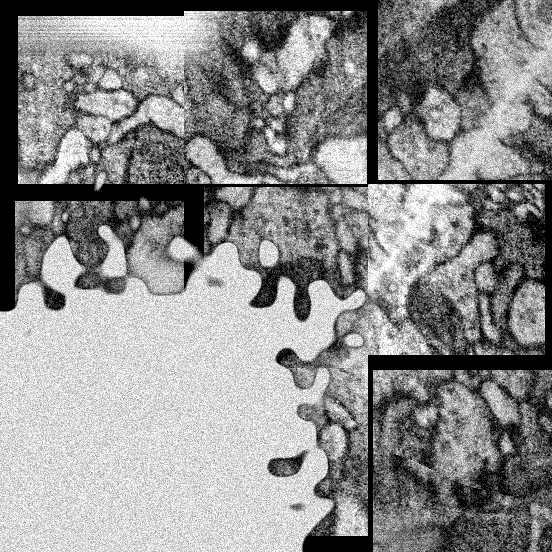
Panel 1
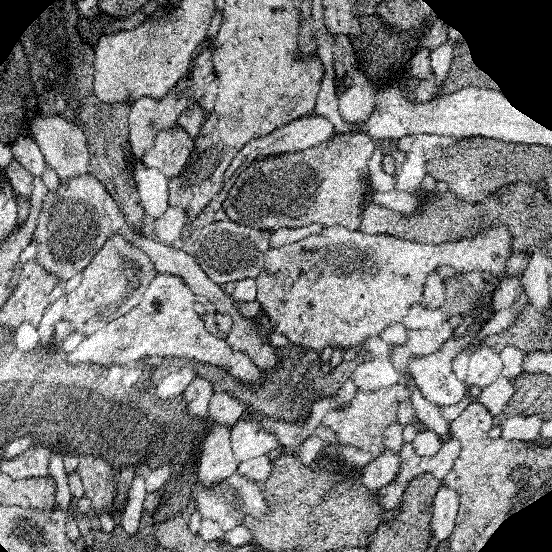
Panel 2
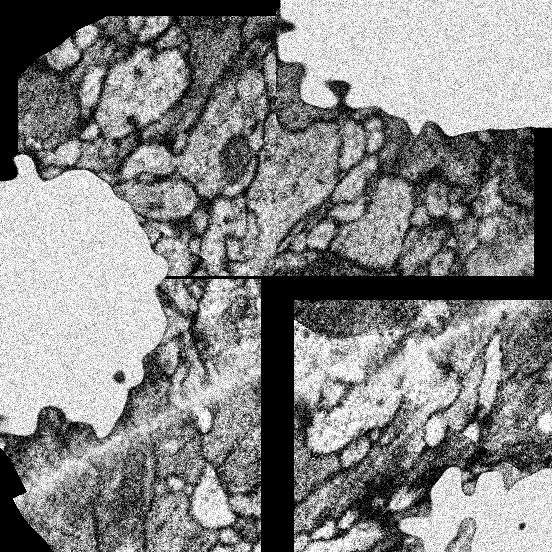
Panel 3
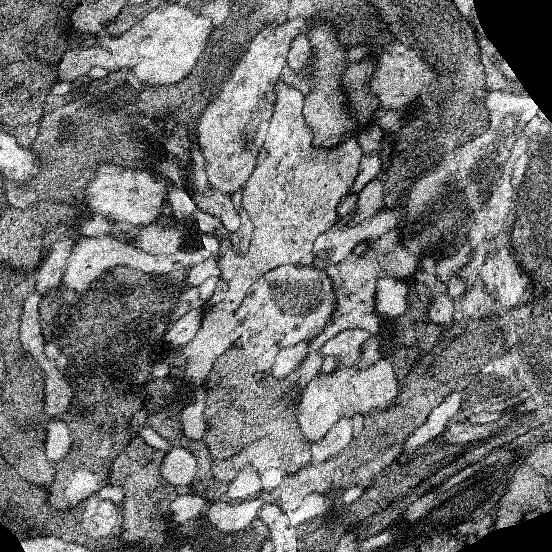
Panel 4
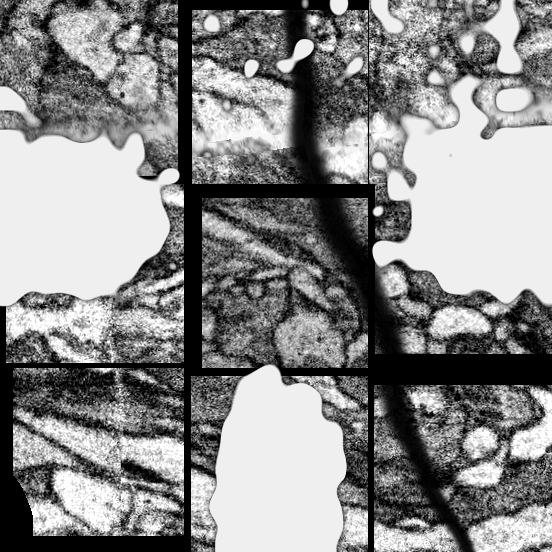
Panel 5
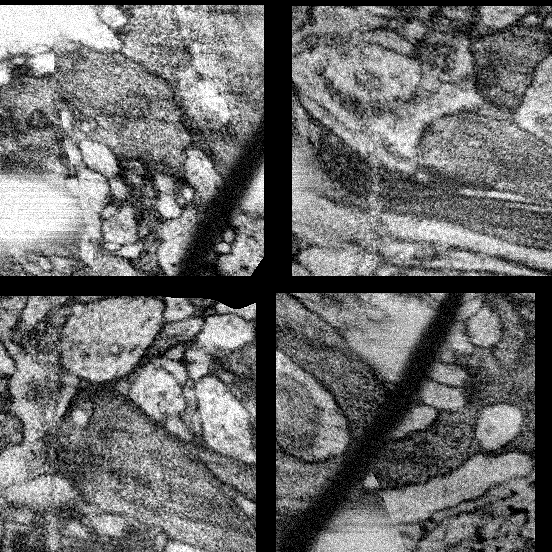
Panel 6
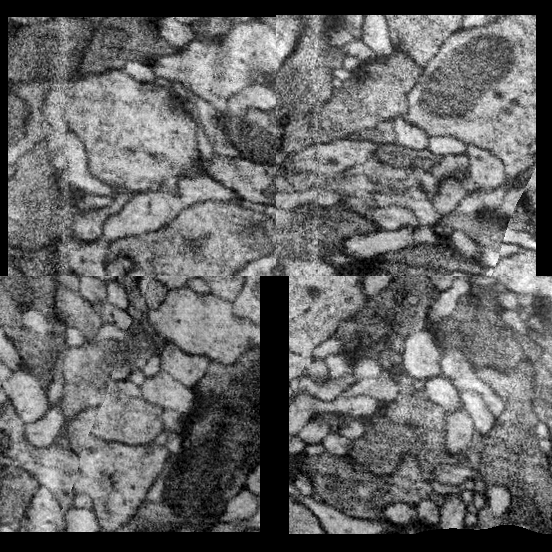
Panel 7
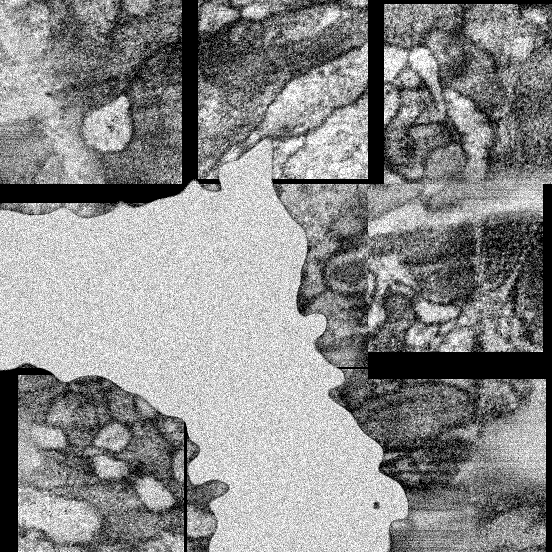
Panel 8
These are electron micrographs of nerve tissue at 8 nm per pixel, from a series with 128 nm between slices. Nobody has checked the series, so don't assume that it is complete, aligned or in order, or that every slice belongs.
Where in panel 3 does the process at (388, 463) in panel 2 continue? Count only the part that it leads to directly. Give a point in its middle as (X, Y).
(354, 454)

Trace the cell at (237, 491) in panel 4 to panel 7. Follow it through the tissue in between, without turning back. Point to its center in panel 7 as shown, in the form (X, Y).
(457, 475)

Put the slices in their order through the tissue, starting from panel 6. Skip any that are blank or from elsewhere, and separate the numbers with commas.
6, 5, 8, 4, 3, 1, 7, 2

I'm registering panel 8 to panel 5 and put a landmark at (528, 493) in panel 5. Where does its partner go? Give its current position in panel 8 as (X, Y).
(64, 476)

